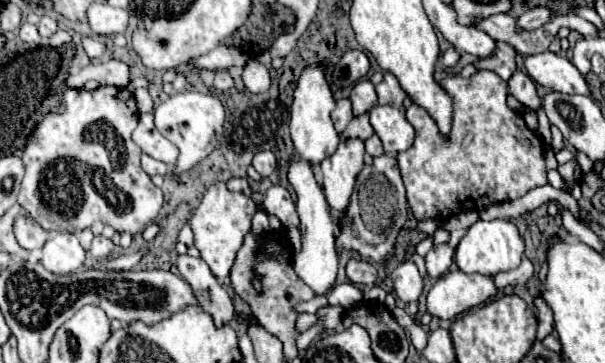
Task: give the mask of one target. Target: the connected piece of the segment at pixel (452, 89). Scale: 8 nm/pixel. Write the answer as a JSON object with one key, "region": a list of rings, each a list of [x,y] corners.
{"region":[[[478,70],[470,78],[458,78],[448,76],[440,80],[440,86],[450,94],[452,98],[452,128],[448,136],[442,136],[436,122],[430,118],[430,114],[422,106],[408,106],[404,110],[408,122],[416,128],[416,140],[414,144],[398,154],[398,168],[402,172],[402,180],[406,186],[406,198],[408,206],[418,222],[424,220],[436,220],[444,222],[452,214],[466,212],[466,210],[484,210],[498,202],[508,202],[524,196],[528,190],[546,184],[546,163],[544,160],[544,145],[536,142],[536,132],[532,132],[522,114],[512,110],[506,102],[506,80],[502,80],[492,70]]]}

